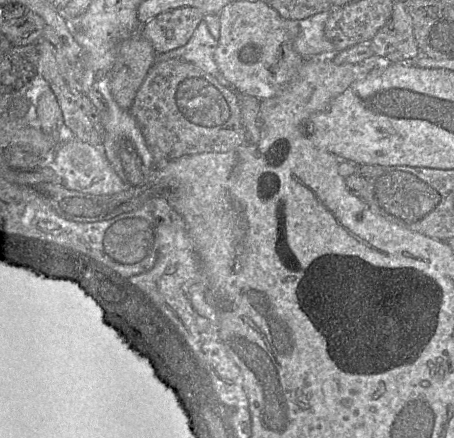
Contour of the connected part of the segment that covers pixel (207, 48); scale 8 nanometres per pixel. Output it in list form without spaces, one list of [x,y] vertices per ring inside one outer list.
[[[202,20],[186,45],[166,53],[157,54],[156,62],[169,59],[179,59],[190,62],[208,74],[216,77],[223,86],[231,87],[229,82],[220,73],[215,62],[214,54],[217,45],[217,40],[214,39],[205,21]]]

